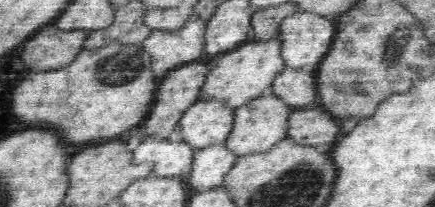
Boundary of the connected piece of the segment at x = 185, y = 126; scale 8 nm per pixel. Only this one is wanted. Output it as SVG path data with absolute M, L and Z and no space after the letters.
M200 99L179 120L179 136L194 150L224 143L234 126L234 114L225 100Z

